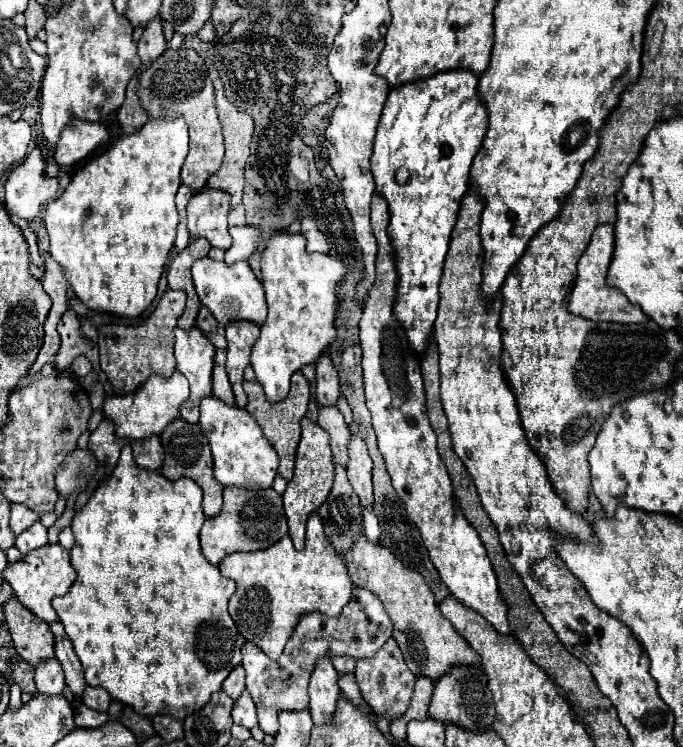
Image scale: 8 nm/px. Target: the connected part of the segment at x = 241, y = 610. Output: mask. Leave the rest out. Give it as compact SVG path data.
M310 514L306 526L306 546L296 550L290 536L260 552L228 554L220 562L220 572L236 582L236 592L228 602L228 612L246 642L258 646L268 658L278 658L304 612L322 612L338 618L352 594L352 580L342 558L332 554L332 544L324 538L318 514Z

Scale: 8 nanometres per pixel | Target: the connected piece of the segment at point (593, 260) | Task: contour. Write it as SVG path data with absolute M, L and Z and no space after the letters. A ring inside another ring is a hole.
M600 224L594 230L592 240L590 240L586 252L582 254L580 262L578 262L578 278L576 278L574 288L572 288L568 310L576 316L584 316L588 320L598 320L598 322L600 320L618 322L618 324L646 322L648 316L638 306L632 306L620 290L606 286L606 274L608 274L612 254L614 254L614 226L612 224Z

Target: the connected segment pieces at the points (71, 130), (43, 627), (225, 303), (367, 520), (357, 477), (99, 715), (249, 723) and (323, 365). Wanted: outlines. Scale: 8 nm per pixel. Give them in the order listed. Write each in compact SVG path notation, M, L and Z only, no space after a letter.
M72 122L62 130L56 146L56 162L60 166L74 166L108 142L108 138L108 130L102 122Z
M16 598L8 600L4 606L12 642L20 658L24 658L34 668L40 662L54 658L54 634L50 626L44 620L36 618Z
M210 258L196 260L192 266L192 280L200 302L212 310L212 316L220 324L230 324L236 320L248 320L258 326L266 320L266 300L264 290L258 278L254 276L248 262L236 262L236 266L226 266L224 262L216 262Z
M364 510L364 536L368 536L372 544L380 542L380 526L372 510Z
M352 434L348 454L348 480L360 498L360 506L372 508L372 460L368 456L366 444L358 434Z
M80 704L80 706L76 708L74 722L76 722L76 726L80 726L80 728L98 728L98 726L106 724L106 720L108 720L108 714L106 714L106 712L90 710L90 708L86 708L84 704Z
M244 692L236 702L234 702L234 710L232 710L232 718L234 724L240 724L248 730L252 730L254 726L258 726L258 716L256 716L256 708L254 702L250 698L248 692Z
M324 354L320 362L316 362L316 400L320 406L334 406L338 398L338 370L332 366L332 360Z

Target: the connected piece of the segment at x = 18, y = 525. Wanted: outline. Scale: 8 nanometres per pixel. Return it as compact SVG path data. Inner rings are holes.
M12 506L12 516L10 516L10 528L14 532L14 536L22 534L24 530L28 530L34 522L38 522L38 514L28 510L26 506Z

